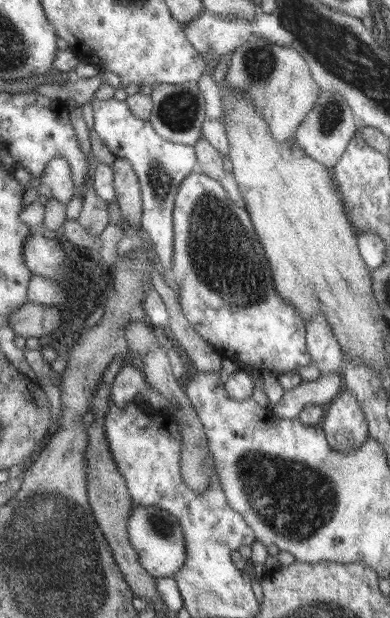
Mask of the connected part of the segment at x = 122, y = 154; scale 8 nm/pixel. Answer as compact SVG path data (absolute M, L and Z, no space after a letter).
M92 98L90 101L94 116L94 131L100 141L106 145L108 152L116 158L127 159L137 172L138 183L141 186L142 200L142 230L146 233L151 247L158 254L160 263L167 276L173 267L173 227L174 197L177 197L181 183L186 177L200 169L196 148L191 145L174 143L158 134L149 120L134 114L125 101L116 98L104 100Z

